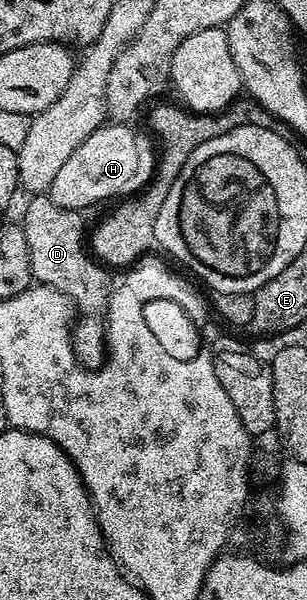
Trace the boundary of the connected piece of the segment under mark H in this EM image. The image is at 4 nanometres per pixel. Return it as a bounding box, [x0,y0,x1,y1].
[49,121,157,212]

